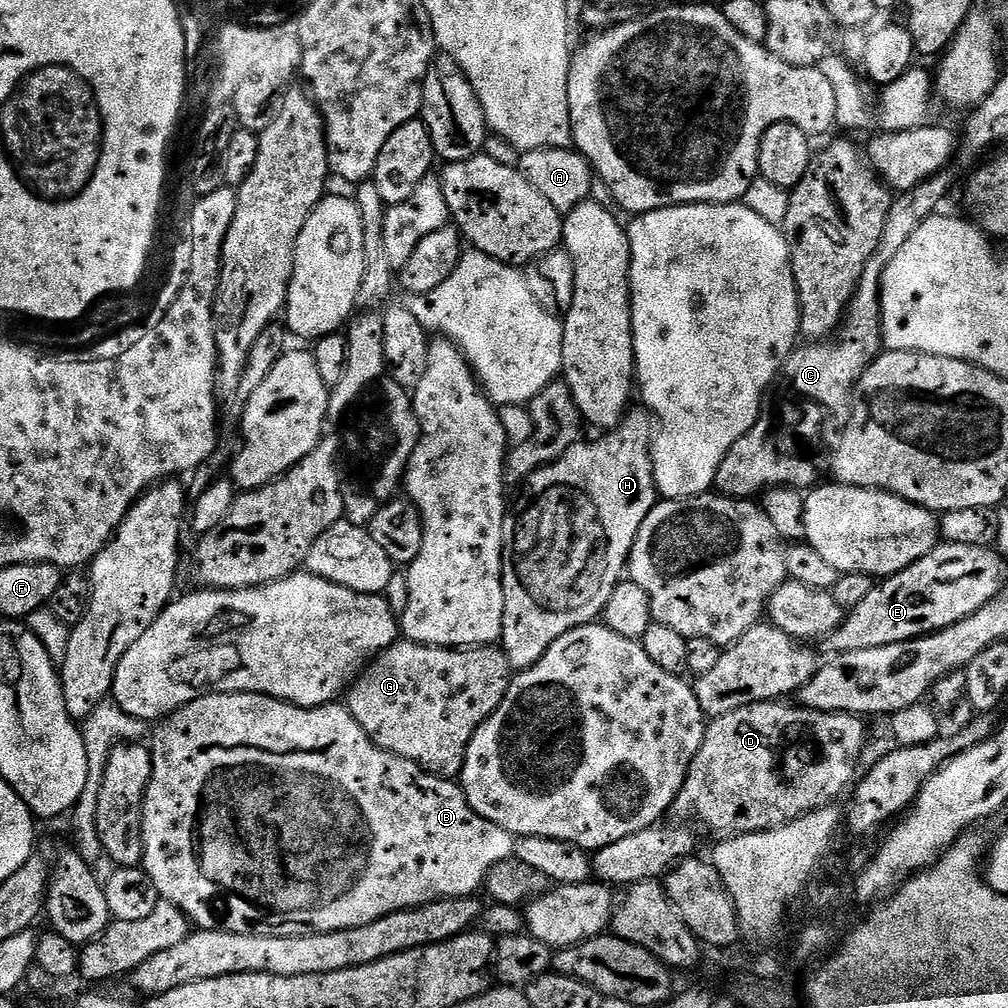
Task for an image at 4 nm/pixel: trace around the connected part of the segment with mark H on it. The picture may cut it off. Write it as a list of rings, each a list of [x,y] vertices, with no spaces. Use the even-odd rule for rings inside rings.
[[[639,410],[629,411],[624,419],[620,421],[618,427],[605,431],[597,440],[585,439],[583,442],[577,442],[562,454],[552,464],[542,466],[530,474],[526,483],[523,485],[524,493],[516,500],[516,505],[511,505],[510,515],[504,521],[504,561],[502,562],[502,586],[504,587],[504,635],[502,637],[502,647],[504,653],[508,655],[508,662],[513,669],[523,670],[534,666],[542,654],[562,634],[566,634],[572,628],[577,628],[583,624],[591,624],[603,613],[606,602],[610,602],[610,594],[625,579],[628,558],[632,555],[632,547],[636,541],[638,530],[642,522],[646,522],[646,514],[658,502],[658,493],[656,490],[656,479],[652,473],[652,441],[654,439],[654,420],[647,411]]]

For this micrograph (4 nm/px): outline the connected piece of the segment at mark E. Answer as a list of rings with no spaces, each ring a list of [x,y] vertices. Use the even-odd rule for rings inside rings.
[[[937,543],[930,554],[918,558],[918,562],[906,566],[906,570],[881,579],[858,606],[850,609],[830,637],[831,651],[839,654],[917,640],[919,636],[940,632],[982,610],[982,606],[1000,595],[1006,584],[1004,560],[996,550],[992,546]]]

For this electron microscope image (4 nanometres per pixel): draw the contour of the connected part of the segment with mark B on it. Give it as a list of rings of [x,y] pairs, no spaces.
[[[211,692],[210,695],[198,698],[189,704],[184,704],[178,711],[171,712],[164,717],[155,725],[150,736],[151,740],[152,773],[150,774],[150,786],[146,786],[146,798],[142,810],[142,842],[144,843],[142,867],[145,874],[150,878],[150,882],[154,882],[161,900],[178,906],[178,910],[182,910],[184,916],[187,916],[197,929],[222,930],[230,934],[305,936],[306,934],[322,934],[334,930],[346,930],[354,926],[366,926],[383,916],[401,912],[407,908],[421,908],[423,904],[430,904],[433,900],[445,900],[455,896],[476,896],[483,889],[484,879],[488,877],[488,871],[498,862],[513,859],[516,850],[517,837],[506,830],[502,830],[502,826],[482,818],[482,814],[475,812],[468,799],[464,797],[464,789],[460,787],[455,779],[436,776],[433,772],[427,772],[425,768],[421,768],[419,764],[414,763],[412,760],[402,758],[393,752],[384,752],[366,734],[366,730],[362,730],[362,726],[358,726],[358,722],[354,722],[354,718],[349,714],[347,707],[340,702],[323,704],[320,708],[299,708],[297,704],[287,704],[284,700],[276,700],[272,696],[261,696],[258,692]]]

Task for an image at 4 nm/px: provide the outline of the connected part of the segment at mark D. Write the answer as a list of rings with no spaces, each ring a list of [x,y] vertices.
[[[769,702],[766,704],[751,704],[748,708],[730,710],[730,714],[709,719],[704,729],[704,741],[698,746],[698,754],[694,754],[694,762],[690,762],[690,770],[682,782],[682,790],[676,795],[676,801],[672,804],[671,815],[676,815],[680,822],[692,822],[697,820],[708,832],[716,835],[717,841],[729,840],[732,836],[741,836],[751,832],[765,832],[774,830],[783,824],[815,813],[815,808],[824,808],[831,800],[836,800],[844,792],[848,783],[853,783],[852,775],[856,772],[856,759],[864,752],[864,743],[868,740],[868,732],[864,729],[865,721],[858,716],[851,716],[849,712],[819,712],[810,710],[793,702]]]

